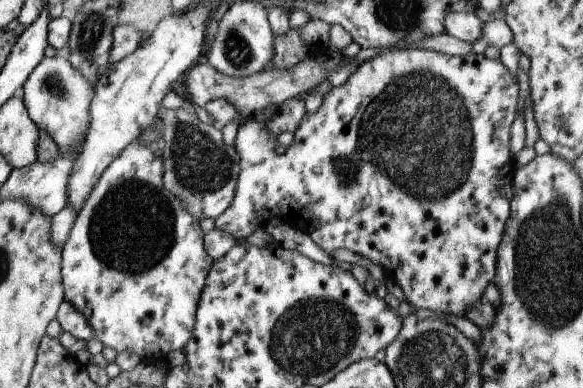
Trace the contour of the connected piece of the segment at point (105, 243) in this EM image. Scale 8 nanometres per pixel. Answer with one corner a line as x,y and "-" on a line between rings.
138,138
132,144
128,144
106,166
104,172
100,174
100,178
90,190
88,198
82,203
82,208
78,210
75,216
70,232
68,232
68,238
66,238
61,251
60,269
64,300
72,304
72,308
76,308
76,312
80,312
86,318
86,322
92,326
94,338
101,342
103,347
112,348
117,353
128,350
128,352
136,354
143,362
153,362
157,359
163,361
164,357
168,356
170,352
174,352
174,350
182,351
186,340
192,334
196,318
196,304
198,304
199,294
204,288
206,275
212,264
210,256
206,254
203,247
203,234
200,226
198,226
198,220
184,208
183,204
180,204
180,200
176,200
176,197
172,196
162,186
162,159
154,156
152,152
152,143
149,145
148,142

